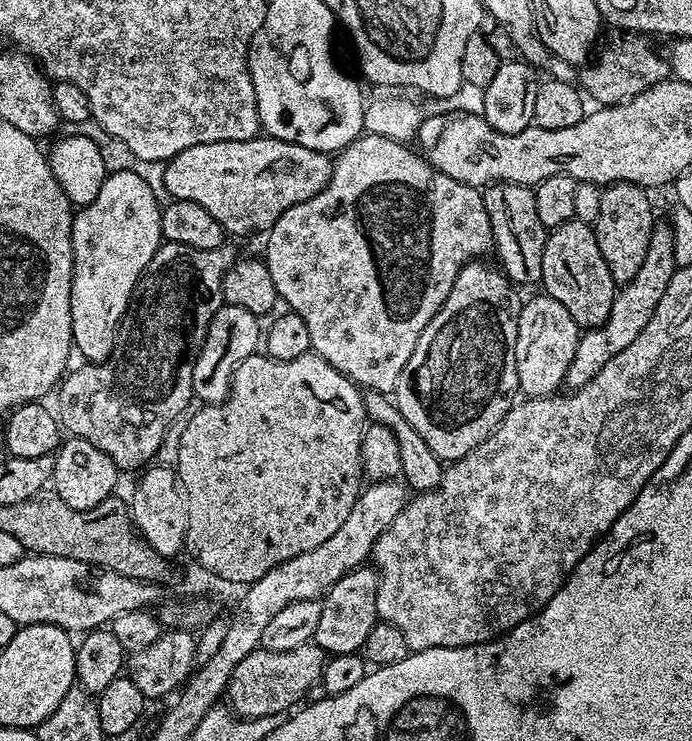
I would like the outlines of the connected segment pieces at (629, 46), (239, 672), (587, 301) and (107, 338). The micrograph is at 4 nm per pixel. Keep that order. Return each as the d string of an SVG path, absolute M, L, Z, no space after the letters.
M642 36L623 38L624 40L610 43L597 59L595 57L579 71L579 87L590 98L592 96L597 105L620 104L669 77L667 59L654 50L653 46L646 41L649 39Z
M314 642L294 646L294 650L257 650L246 654L246 658L242 658L238 666L234 666L234 674L230 678L226 693L227 703L237 716L245 718L262 718L279 712L287 713L309 695L312 687L319 685L325 659L324 649Z
M573 218L549 231L548 241L542 250L540 284L546 295L566 306L570 318L574 318L582 330L602 326L606 318L610 318L610 306L614 306L618 285L610 274L610 266L606 266L606 258L602 258L602 250L598 250L593 225Z
M109 172L102 182L102 188L94 202L81 207L72 218L72 249L74 250L74 270L70 286L70 312L72 343L77 353L84 355L88 362L109 359L116 351L116 335L120 324L128 312L132 291L144 275L150 258L160 249L160 214L162 204L156 200L146 181L134 172Z

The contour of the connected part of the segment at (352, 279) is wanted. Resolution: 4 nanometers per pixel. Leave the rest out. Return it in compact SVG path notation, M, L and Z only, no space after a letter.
M362 134L354 142L335 153L332 161L332 173L330 182L314 198L306 202L298 202L298 206L290 206L278 222L269 228L266 233L268 245L264 248L262 259L270 270L270 278L274 278L274 290L279 299L288 303L289 309L296 312L306 322L310 330L310 342L312 351L320 356L330 366L337 368L343 376L348 377L353 384L370 392L395 393L398 374L402 374L402 366L410 362L410 354L414 354L414 346L418 346L418 338L422 330L438 314L438 310L446 302L450 290L454 286L454 278L458 278L460 269L465 264L475 261L484 251L493 247L492 227L490 218L486 214L484 197L481 189L472 188L469 184L458 182L442 170L438 170L423 155L411 152L408 144L399 144L397 140L390 138Z

